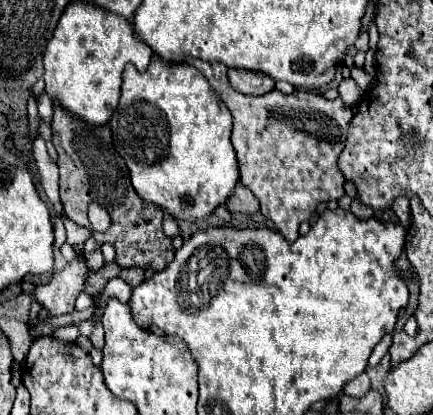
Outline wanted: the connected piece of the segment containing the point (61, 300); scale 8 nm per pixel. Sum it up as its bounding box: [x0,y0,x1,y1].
[31,254,89,316]

